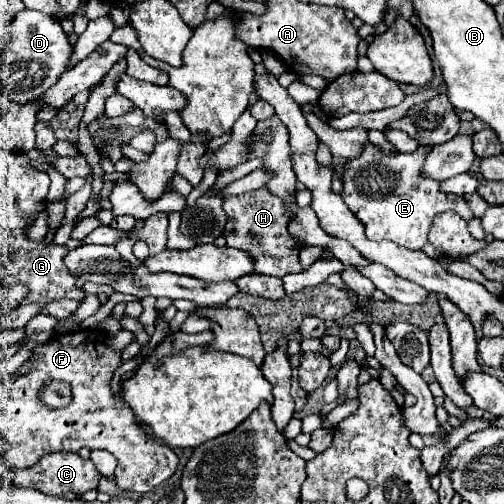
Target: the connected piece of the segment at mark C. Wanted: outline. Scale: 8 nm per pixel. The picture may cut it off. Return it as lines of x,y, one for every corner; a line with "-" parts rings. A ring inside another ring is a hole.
48,453
44,455
36,465
26,469
14,469
12,471
12,483
18,487
32,487
36,491
42,491
46,495
54,497
66,497
66,499
80,499
86,491
96,489
100,481
100,473
94,467
90,459
82,459
78,453

